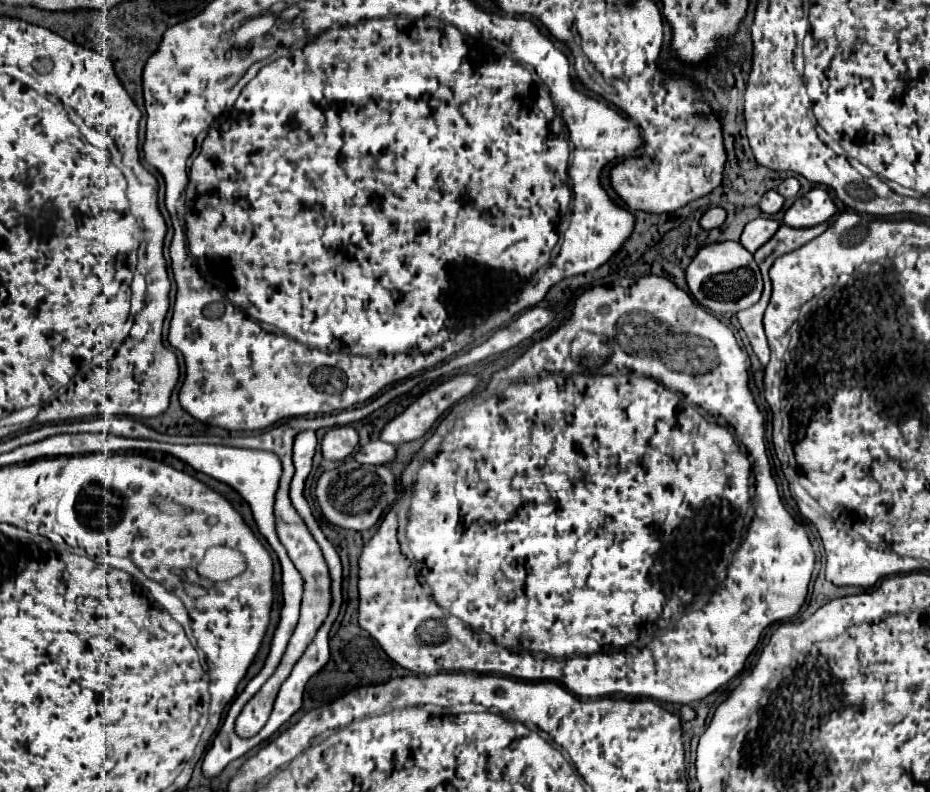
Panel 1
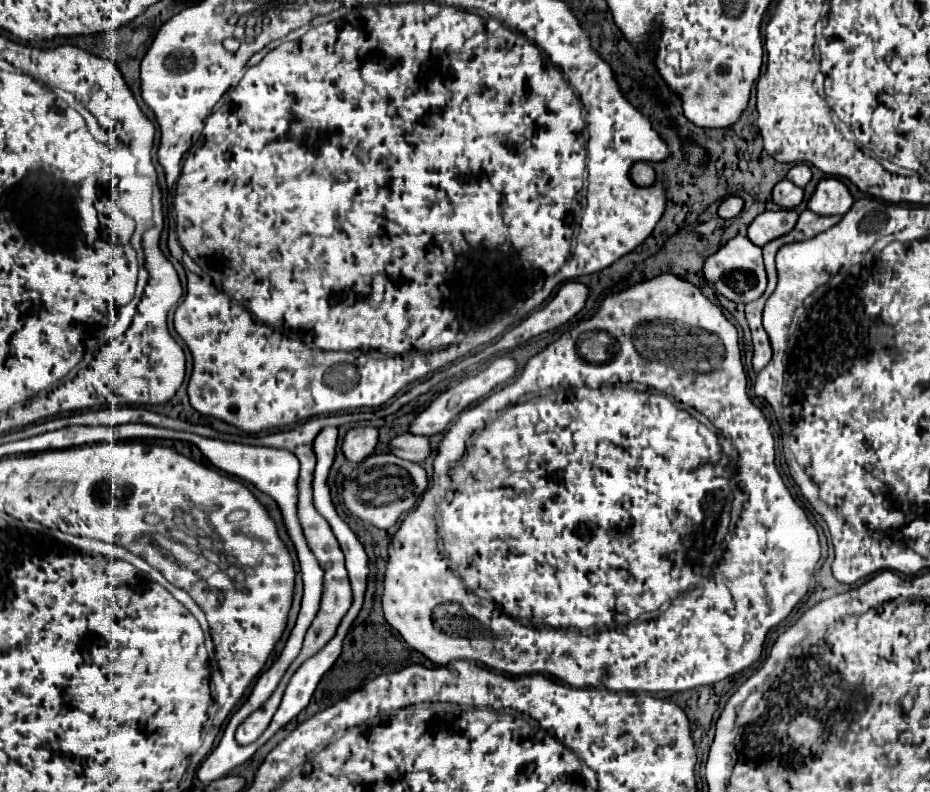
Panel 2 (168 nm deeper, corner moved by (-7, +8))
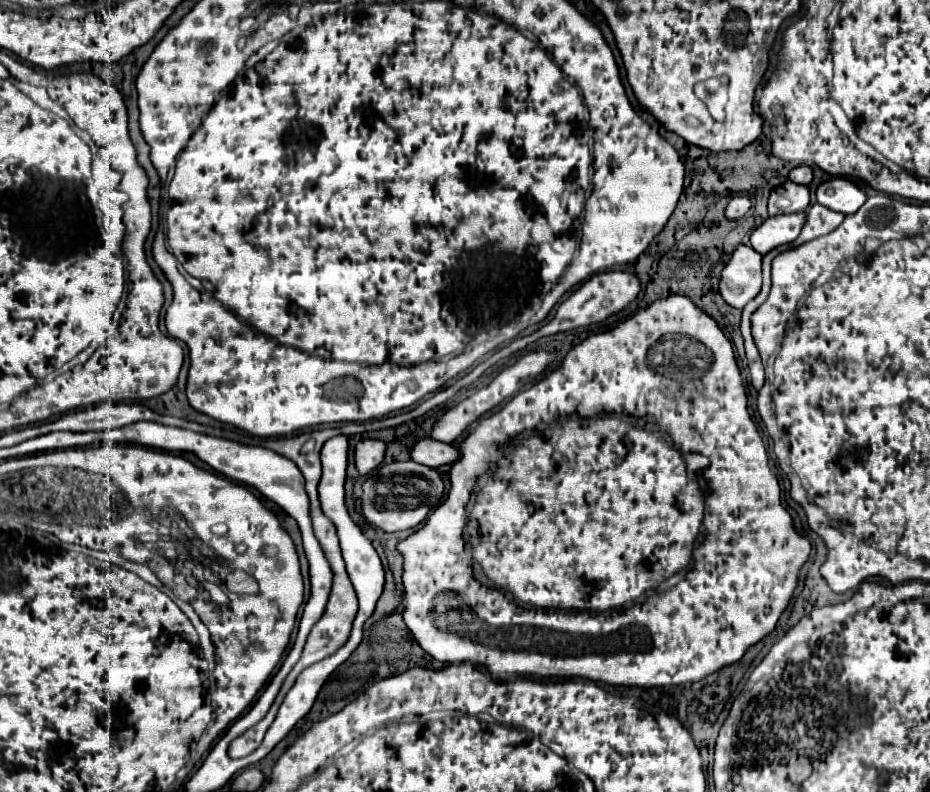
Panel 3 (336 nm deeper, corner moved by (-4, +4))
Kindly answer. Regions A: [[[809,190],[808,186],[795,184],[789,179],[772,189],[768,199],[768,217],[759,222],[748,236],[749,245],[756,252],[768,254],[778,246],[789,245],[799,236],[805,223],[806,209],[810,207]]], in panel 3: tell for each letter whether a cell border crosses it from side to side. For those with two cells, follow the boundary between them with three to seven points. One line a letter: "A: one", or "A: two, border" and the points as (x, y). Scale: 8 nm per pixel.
A: two, border (805, 211), (800, 210), (768, 215)

